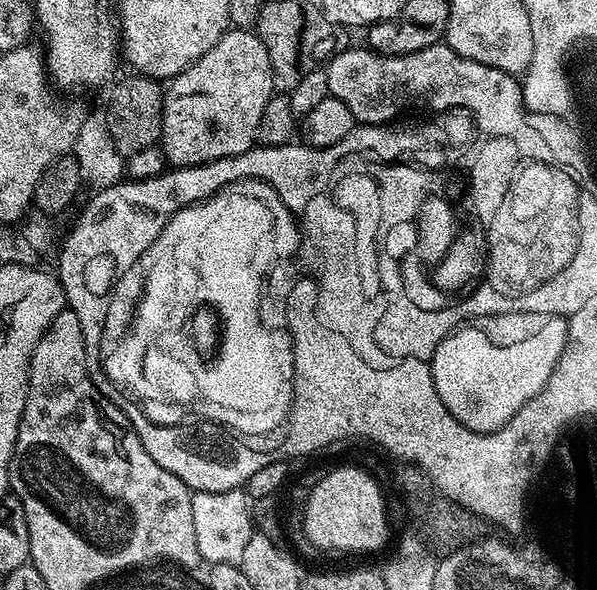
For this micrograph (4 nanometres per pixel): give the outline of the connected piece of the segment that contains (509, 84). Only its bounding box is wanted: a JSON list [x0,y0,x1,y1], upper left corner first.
[325,43,527,139]

